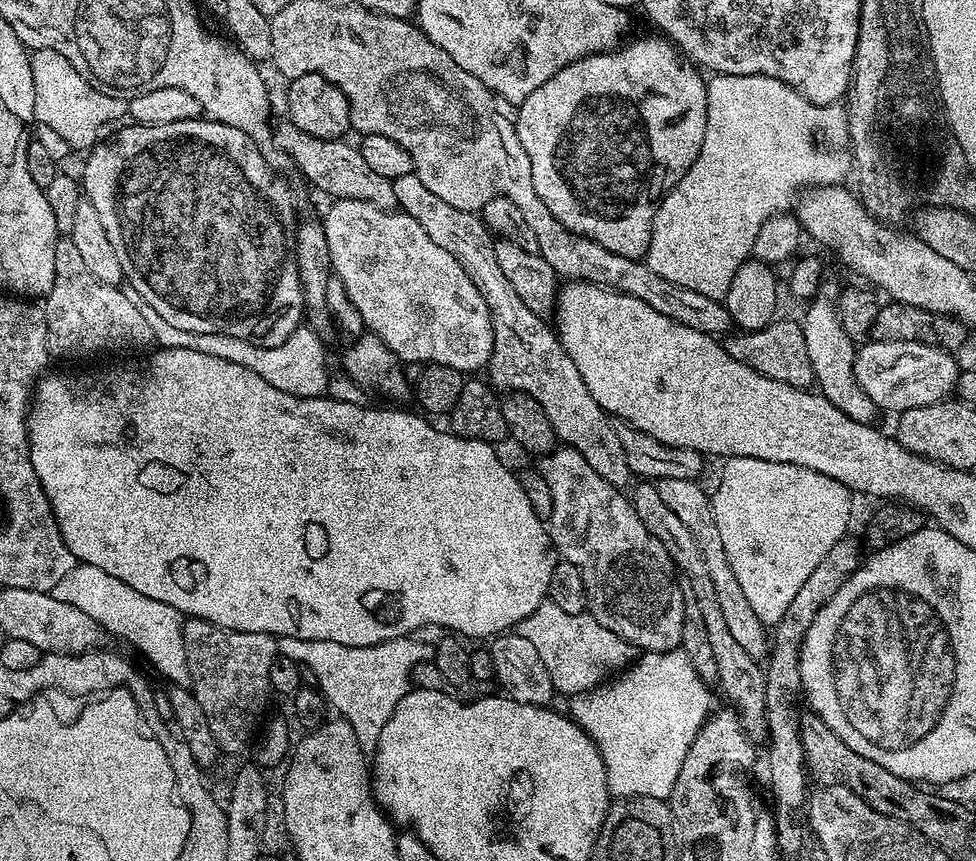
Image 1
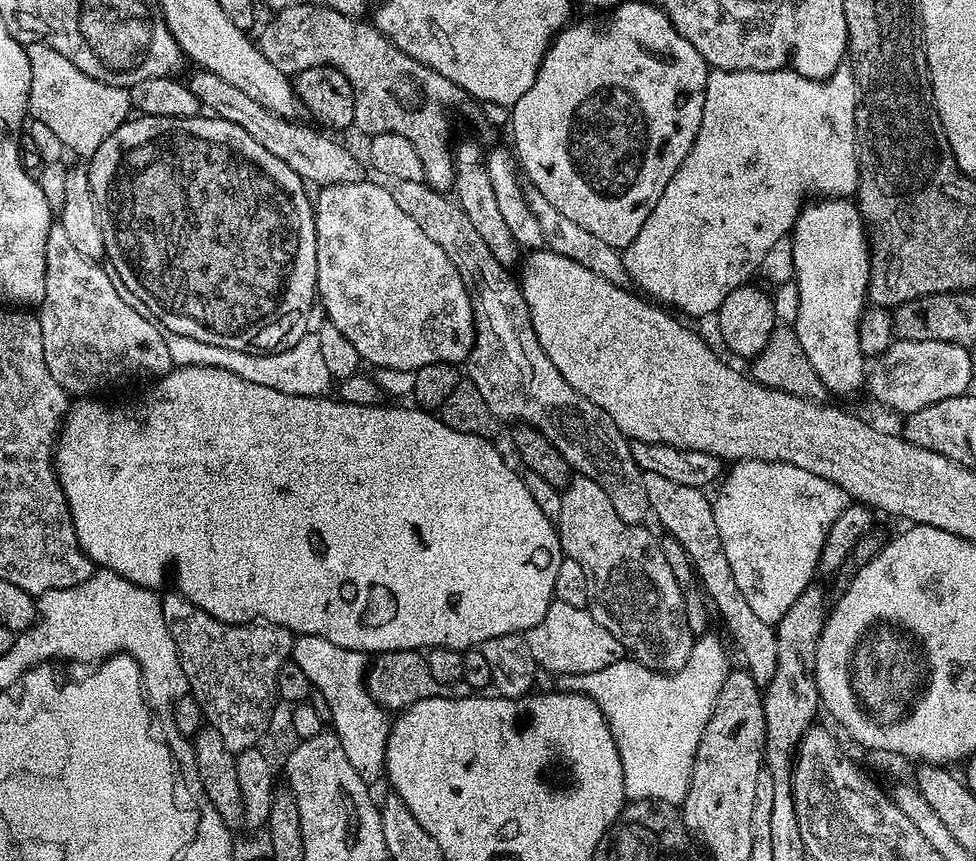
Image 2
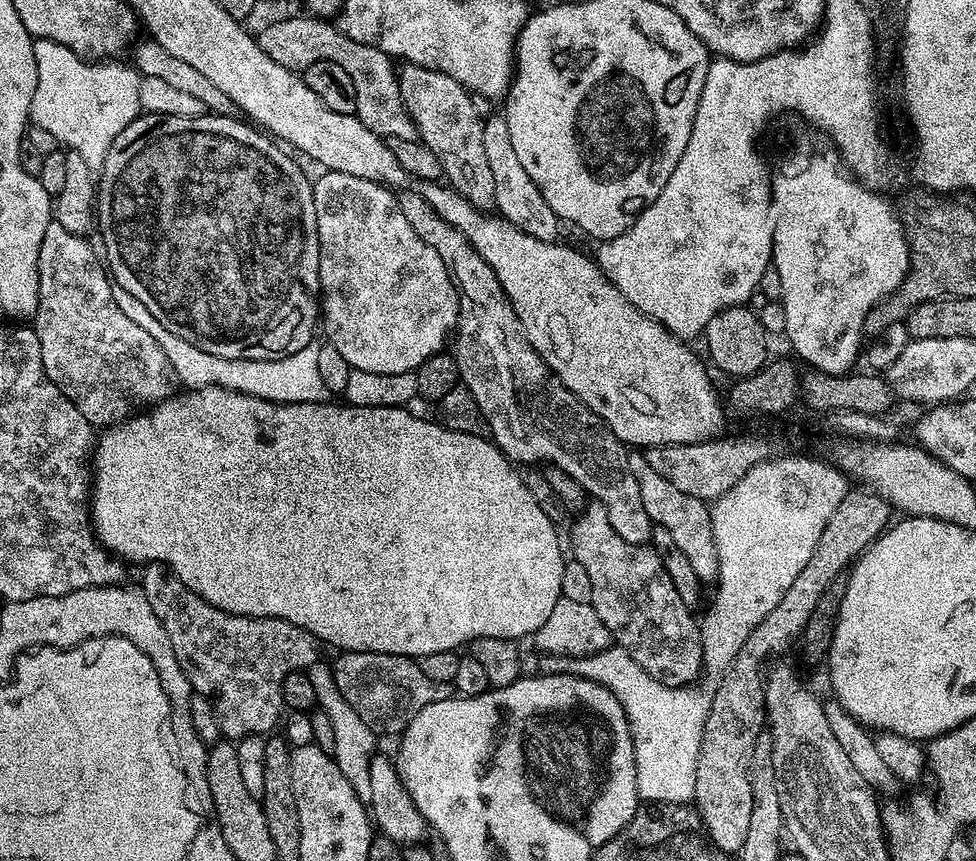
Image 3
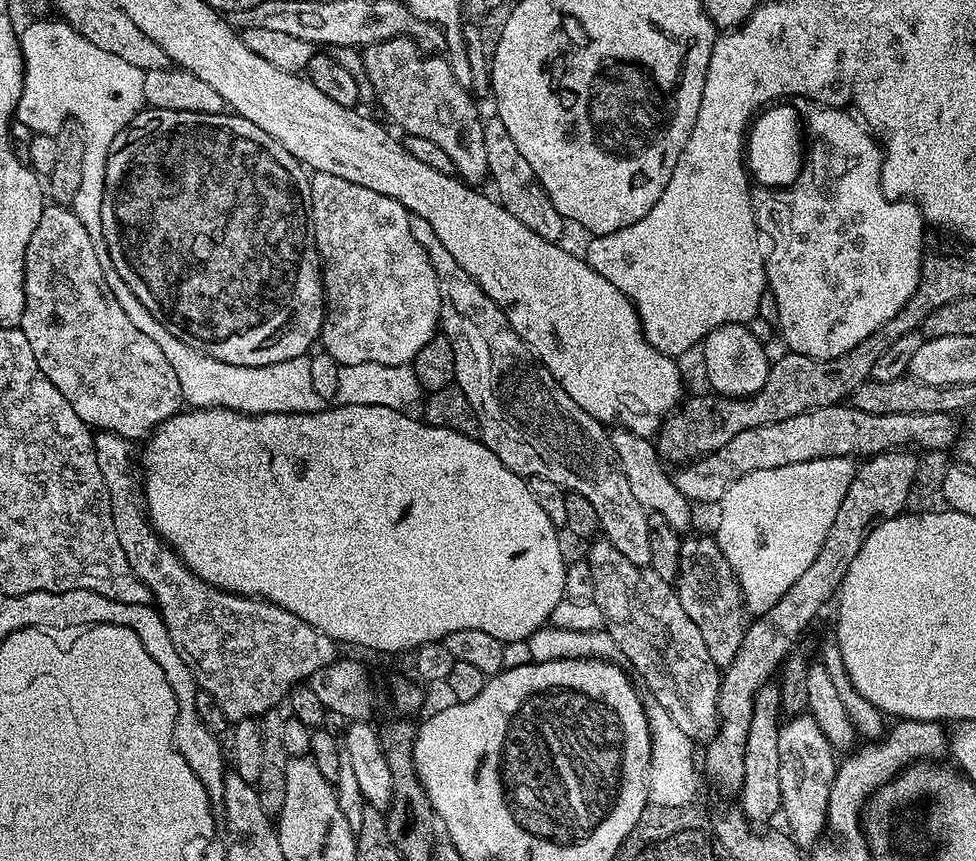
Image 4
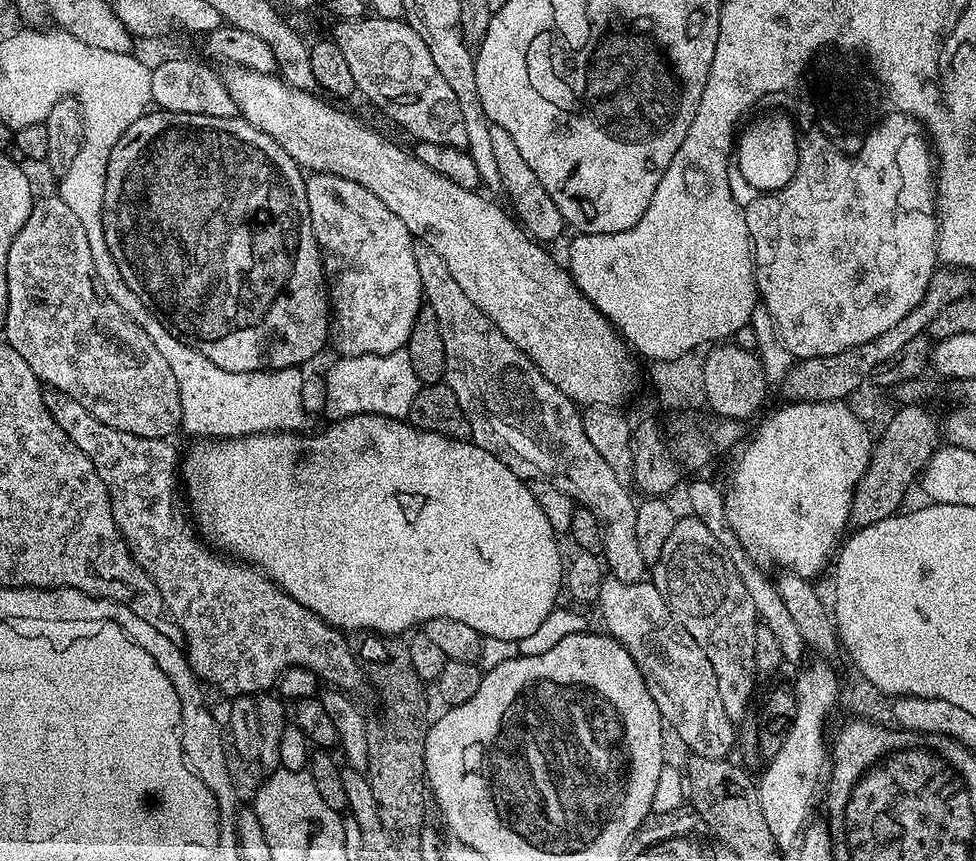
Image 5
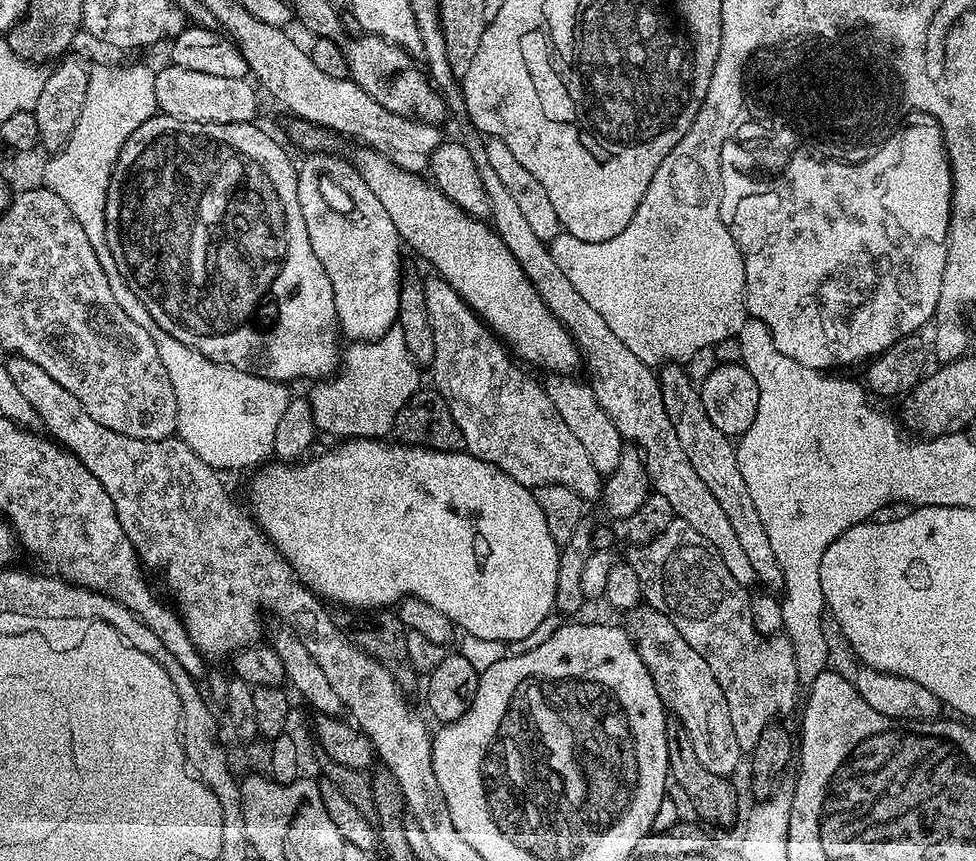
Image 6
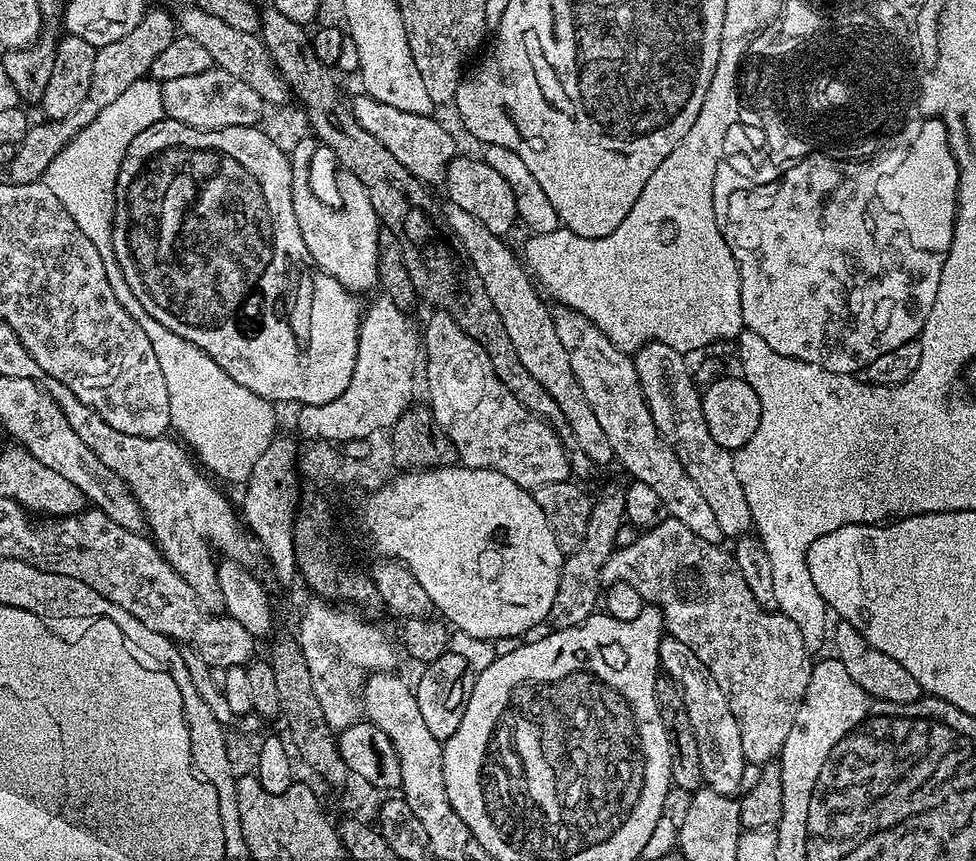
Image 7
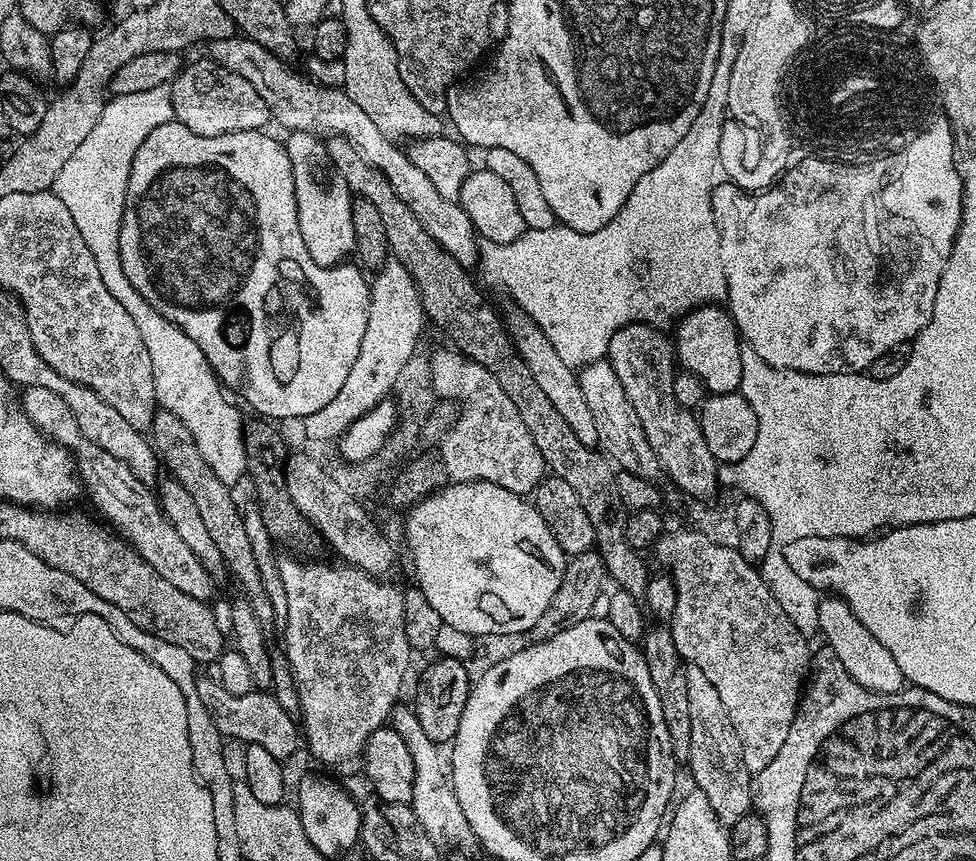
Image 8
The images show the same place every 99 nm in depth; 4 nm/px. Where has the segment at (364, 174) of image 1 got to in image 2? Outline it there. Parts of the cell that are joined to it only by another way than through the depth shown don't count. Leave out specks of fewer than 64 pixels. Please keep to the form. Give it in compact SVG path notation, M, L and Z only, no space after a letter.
M194 71L192 77L187 77L188 89L198 98L201 109L211 115L219 116L226 122L234 122L234 126L241 126L242 130L259 142L270 154L285 162L305 183L316 184L317 187L326 185L345 184L363 177L359 160L344 146L332 139L306 127L300 126L299 121L287 120L282 116L266 110L254 98L248 97L238 86L230 86L226 78L218 78L218 74Z

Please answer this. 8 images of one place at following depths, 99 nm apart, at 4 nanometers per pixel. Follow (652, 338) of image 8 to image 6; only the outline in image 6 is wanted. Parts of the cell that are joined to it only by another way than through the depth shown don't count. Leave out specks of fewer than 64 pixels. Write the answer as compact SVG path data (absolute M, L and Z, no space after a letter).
M669 362L659 369L658 375L662 400L674 424L675 433L678 434L691 465L726 512L735 536L738 537L743 552L754 568L757 581L768 590L783 589L786 577L780 559L778 554L774 554L774 546L770 546L770 534L766 534L766 526L762 526L762 518L754 506L754 498L750 498L750 489L742 479L742 470L738 470L738 458L733 441L726 434L722 434L722 430L714 426L714 422L710 422L706 406L702 406L699 387L688 376L688 369L683 363Z

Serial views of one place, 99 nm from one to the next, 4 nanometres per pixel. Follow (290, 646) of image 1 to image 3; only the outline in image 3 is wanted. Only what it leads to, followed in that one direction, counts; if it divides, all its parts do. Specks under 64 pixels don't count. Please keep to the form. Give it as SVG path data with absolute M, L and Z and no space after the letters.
M317 662L307 669L310 682L313 683L317 705L324 709L329 715L330 726L333 727L335 750L332 755L335 758L336 765L345 775L346 780L350 782L359 800L365 804L371 797L370 766L375 750L374 744L377 743L377 737L374 732L366 726L366 722L355 714L354 708L341 696L333 680L331 667L323 662Z

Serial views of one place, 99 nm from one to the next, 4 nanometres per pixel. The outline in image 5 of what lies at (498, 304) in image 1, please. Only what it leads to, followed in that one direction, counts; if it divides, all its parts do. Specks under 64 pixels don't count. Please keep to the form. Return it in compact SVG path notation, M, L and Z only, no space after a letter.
M421 239L413 243L412 249L418 274L422 274L424 299L438 316L445 342L443 383L458 394L458 406L470 418L472 443L493 452L521 480L545 480L570 494L579 507L597 519L604 540L602 560L611 579L641 583L646 576L646 565L642 550L638 550L637 501L632 500L629 485L610 470L606 458L586 438L581 409L466 298L462 286L454 282L446 262L442 262L442 254L434 254Z

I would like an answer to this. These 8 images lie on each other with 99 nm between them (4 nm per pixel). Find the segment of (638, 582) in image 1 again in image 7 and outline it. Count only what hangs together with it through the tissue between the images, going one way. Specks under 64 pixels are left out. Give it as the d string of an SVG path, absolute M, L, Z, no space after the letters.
M665 635L660 641L660 668L663 675L669 676L678 685L686 702L686 714L690 714L690 726L694 726L694 734L698 738L703 783L720 795L735 797L746 784L746 761L742 754L742 734L738 734L738 722L734 718L734 710L730 710L730 702L726 702L726 694L722 694L722 686L714 682L714 674L706 670L698 654L694 654L686 642L678 642L678 638L673 636Z

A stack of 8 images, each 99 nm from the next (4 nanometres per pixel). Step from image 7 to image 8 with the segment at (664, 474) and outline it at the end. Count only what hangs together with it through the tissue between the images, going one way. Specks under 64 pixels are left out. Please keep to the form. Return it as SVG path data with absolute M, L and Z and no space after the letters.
M607 359L595 360L585 368L579 369L580 385L590 414L593 415L594 426L597 427L597 445L606 456L621 470L638 474L639 477L657 479L662 469L654 454L653 447L645 438L638 414L630 400L626 397L626 390L622 390L622 382L618 382L618 374L609 366Z

